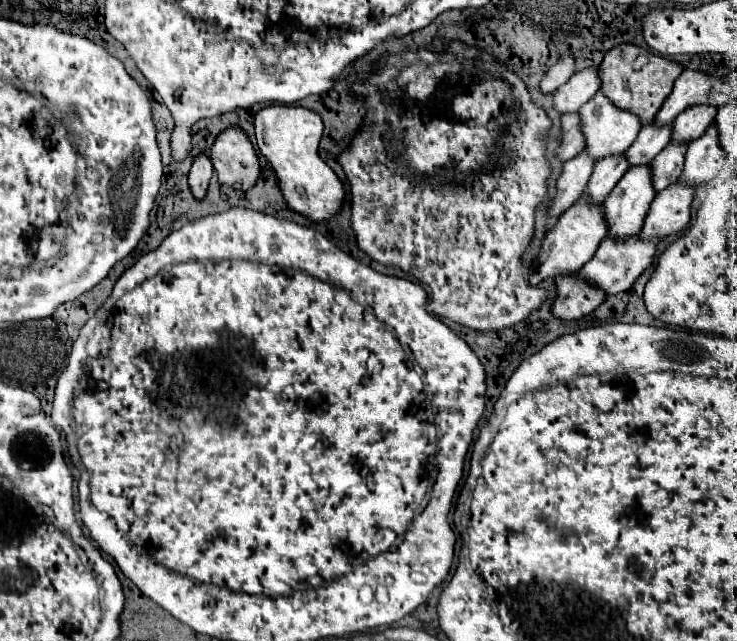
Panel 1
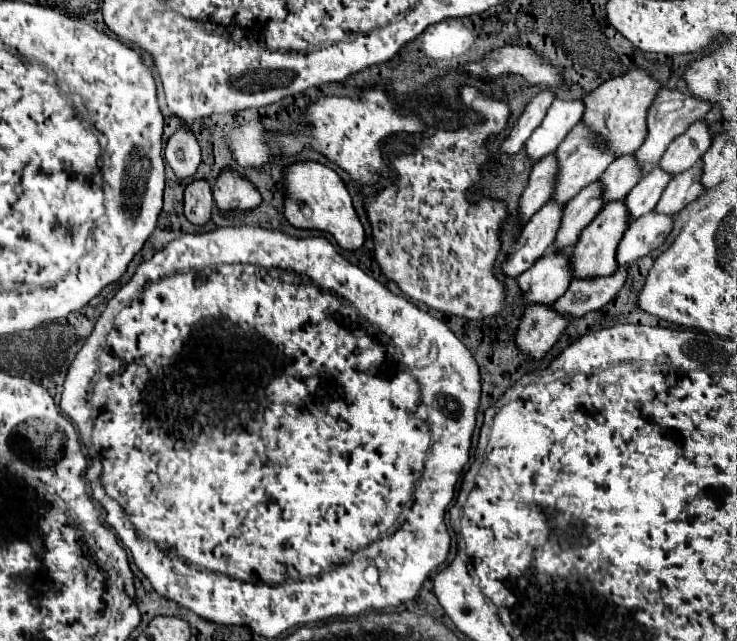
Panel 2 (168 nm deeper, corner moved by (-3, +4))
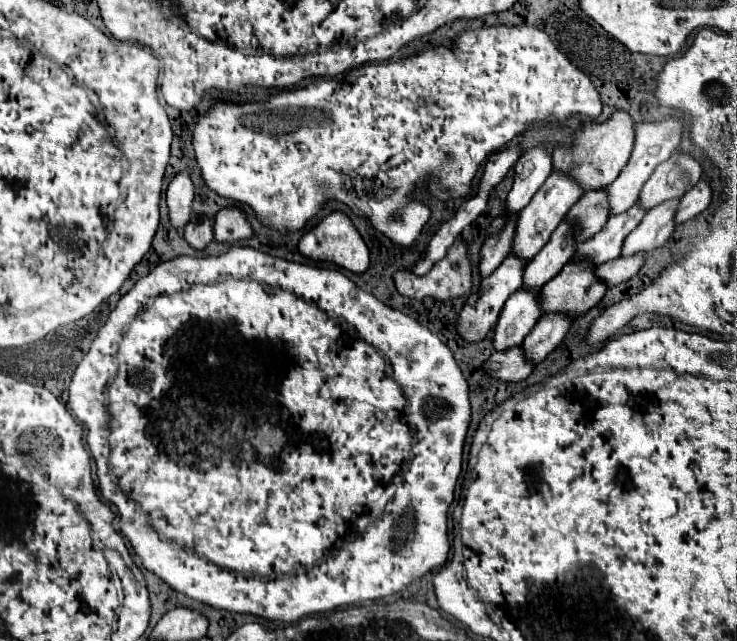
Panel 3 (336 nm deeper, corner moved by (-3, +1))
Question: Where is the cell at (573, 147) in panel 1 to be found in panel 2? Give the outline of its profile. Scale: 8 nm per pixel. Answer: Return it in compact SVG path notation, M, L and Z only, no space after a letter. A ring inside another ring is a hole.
M550 154L532 168L528 186L524 188L518 202L518 214L522 224L526 224L550 200L550 194L554 190L554 178L556 178L554 172L558 172L558 164L554 162L556 156Z

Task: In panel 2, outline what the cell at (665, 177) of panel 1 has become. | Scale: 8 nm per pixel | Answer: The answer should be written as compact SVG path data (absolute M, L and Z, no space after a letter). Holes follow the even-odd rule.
M658 166L650 172L650 176L642 178L626 196L624 206L628 210L628 218L630 222L638 220L640 216L644 216L646 212L652 212L654 206L658 204L658 198L662 196L662 190L666 188L666 184L670 182L670 176L660 170Z

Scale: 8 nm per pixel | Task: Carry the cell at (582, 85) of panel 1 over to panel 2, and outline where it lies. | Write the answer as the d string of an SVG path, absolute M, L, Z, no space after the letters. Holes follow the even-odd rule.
M554 100L548 108L542 124L532 132L526 142L526 154L532 164L540 162L544 156L554 154L566 134L580 122L584 104L582 100Z

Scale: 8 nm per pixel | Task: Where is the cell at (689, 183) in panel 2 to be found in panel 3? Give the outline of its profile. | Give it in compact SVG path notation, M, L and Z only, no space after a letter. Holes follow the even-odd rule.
M670 199L650 209L640 225L626 237L622 255L632 255L638 251L652 253L654 249L662 247L674 233L674 215L678 211L678 203L680 199Z

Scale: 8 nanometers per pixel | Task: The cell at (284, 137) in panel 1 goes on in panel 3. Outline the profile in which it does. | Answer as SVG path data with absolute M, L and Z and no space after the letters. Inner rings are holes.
M340 209L332 211L316 227L312 227L308 233L304 233L298 243L298 251L316 261L332 261L354 273L362 273L368 269L368 247L366 247L362 235L358 233L358 229L354 227L354 223L350 221L350 217Z

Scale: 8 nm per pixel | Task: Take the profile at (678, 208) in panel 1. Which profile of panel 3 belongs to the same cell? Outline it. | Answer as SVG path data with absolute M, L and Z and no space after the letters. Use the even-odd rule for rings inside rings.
M634 253L628 257L616 257L612 261L606 261L598 267L598 273L602 273L602 277L606 277L606 283L618 285L622 281L628 281L630 277L634 277L638 273L638 269L644 265L648 253Z

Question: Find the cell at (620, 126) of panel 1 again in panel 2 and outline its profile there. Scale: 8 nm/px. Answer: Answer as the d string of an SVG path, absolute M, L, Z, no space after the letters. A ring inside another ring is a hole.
M576 124L570 134L566 136L566 140L558 146L556 150L556 160L558 160L558 174L556 174L556 182L554 182L554 192L552 198L556 204L566 206L568 200L572 200L584 186L596 182L602 172L606 170L606 166L614 160L608 152L598 150L598 146L594 146L594 138L590 138L590 130L586 130L584 124Z

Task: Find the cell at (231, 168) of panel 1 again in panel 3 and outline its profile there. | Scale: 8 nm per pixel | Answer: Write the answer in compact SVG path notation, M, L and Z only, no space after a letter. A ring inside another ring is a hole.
M224 207L214 219L214 237L218 241L242 241L252 237L248 215L240 207Z

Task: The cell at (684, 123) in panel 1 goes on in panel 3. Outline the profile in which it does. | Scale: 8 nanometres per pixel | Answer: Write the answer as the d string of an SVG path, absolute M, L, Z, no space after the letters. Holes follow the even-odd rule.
M674 153L668 161L660 163L646 185L642 187L640 201L644 207L652 209L666 199L682 197L692 189L702 175L702 165L688 153Z

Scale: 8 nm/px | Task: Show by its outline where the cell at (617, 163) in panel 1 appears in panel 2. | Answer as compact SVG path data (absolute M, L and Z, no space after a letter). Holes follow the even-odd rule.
M598 182L586 186L582 194L574 196L562 214L562 222L554 240L554 250L570 250L580 232L596 218L596 214L602 210L602 190L598 188Z

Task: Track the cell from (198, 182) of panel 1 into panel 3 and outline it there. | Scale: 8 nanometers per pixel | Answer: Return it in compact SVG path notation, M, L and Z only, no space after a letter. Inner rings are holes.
M196 217L194 221L186 223L186 227L184 227L184 239L192 247L196 247L196 249L204 249L214 239L210 219L208 217Z

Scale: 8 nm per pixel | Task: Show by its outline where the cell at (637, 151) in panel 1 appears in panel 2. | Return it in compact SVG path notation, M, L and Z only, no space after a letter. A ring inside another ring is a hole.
M622 156L622 158L614 160L604 170L602 178L598 178L598 182L602 184L604 204L624 200L626 194L630 192L630 188L634 184L638 184L638 180L640 180L638 172L640 172L640 168L638 168L634 156Z

